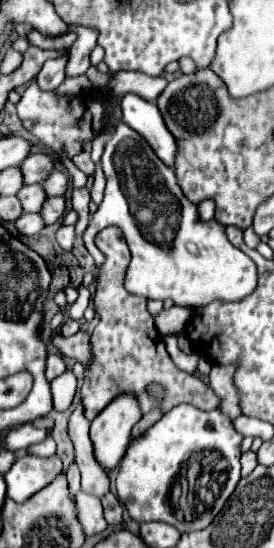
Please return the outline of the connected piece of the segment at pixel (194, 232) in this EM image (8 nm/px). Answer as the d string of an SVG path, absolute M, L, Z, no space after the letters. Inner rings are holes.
M121 123L111 139L105 143L105 151L101 155L101 167L107 177L105 197L97 209L97 213L91 217L89 227L83 233L83 243L87 251L93 255L95 265L99 267L103 263L103 255L95 247L95 235L105 229L107 225L115 225L125 233L129 251L131 251L131 265L125 273L125 289L133 295L145 297L145 299L173 299L179 307L199 307L209 305L211 301L223 301L223 303L235 303L243 297L249 297L257 287L257 269L255 263L235 249L227 237L225 227L211 221L201 221L197 215L197 207L185 199L183 191L177 185L177 177L173 169L167 169L165 163L151 151L147 141L139 133L135 133L131 127Z

